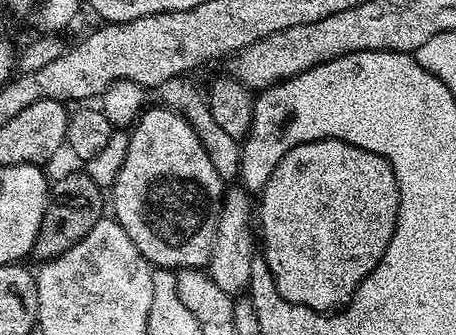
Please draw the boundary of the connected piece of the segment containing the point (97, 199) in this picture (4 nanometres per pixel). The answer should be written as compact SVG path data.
M77 169L74 175L63 176L58 183L54 182L49 203L45 206L45 216L31 252L32 258L37 258L37 261L48 261L83 241L83 237L87 237L87 233L91 233L93 226L103 218L101 195L103 188L95 185L95 181L91 181L91 177L81 169Z

